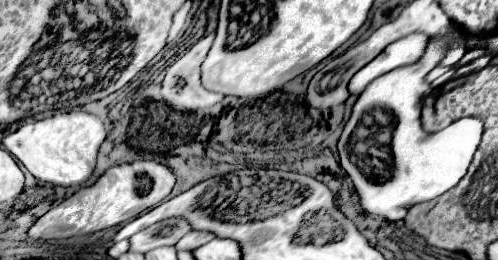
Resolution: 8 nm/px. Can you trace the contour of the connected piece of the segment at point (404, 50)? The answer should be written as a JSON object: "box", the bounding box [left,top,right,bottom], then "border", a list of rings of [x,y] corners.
{"box":[350,34,426,94],"border":[[[408,34],[396,42],[390,44],[390,48],[386,48],[382,54],[376,56],[376,60],[372,60],[370,64],[366,64],[356,78],[352,78],[350,82],[350,94],[362,94],[364,88],[376,80],[378,76],[392,72],[396,68],[402,68],[406,64],[416,64],[418,60],[422,60],[424,52],[426,52],[426,34]]]}

